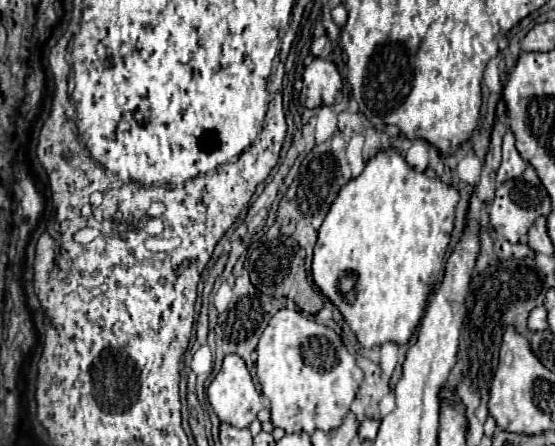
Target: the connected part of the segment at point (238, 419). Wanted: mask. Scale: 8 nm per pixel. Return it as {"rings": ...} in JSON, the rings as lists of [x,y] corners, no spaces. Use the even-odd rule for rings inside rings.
{"rings":[[[225,355],[219,373],[213,377],[213,381],[207,387],[207,399],[213,411],[217,413],[217,417],[221,419],[221,423],[229,423],[239,429],[249,427],[251,421],[257,419],[257,413],[261,409],[261,395],[245,367],[245,361],[239,355]]]}

